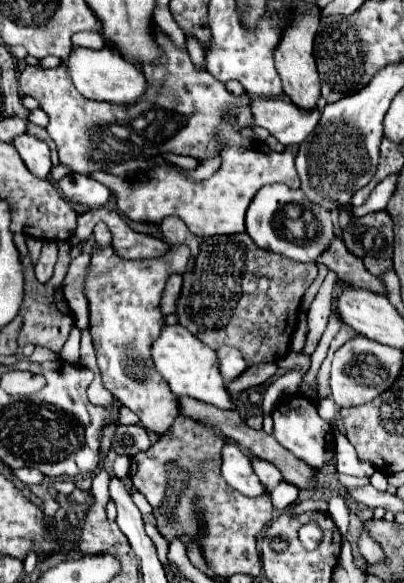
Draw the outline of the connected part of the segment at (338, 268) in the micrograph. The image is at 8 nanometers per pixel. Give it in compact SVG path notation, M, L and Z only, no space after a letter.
M334 237L334 241L330 243L330 249L326 249L326 253L318 255L318 263L324 263L330 269L334 269L338 273L338 279L352 287L370 289L374 293L386 293L384 283L364 269L362 259L348 253L348 249L340 241L340 237Z

